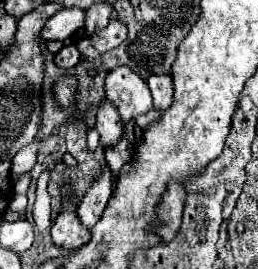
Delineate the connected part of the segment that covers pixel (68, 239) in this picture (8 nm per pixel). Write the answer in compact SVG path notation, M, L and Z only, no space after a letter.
M69 199L69 211L63 211L55 219L51 235L53 235L53 243L57 247L63 247L63 249L81 247L81 245L85 245L91 239L91 233L79 223L71 199Z

